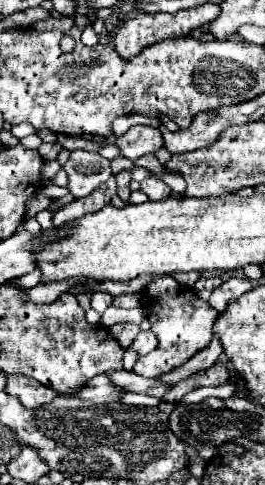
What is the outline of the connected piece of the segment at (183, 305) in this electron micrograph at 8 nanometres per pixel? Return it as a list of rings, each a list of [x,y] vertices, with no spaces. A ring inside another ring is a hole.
[[[163,276],[153,280],[141,294],[141,308],[147,320],[151,322],[151,330],[157,336],[159,344],[151,354],[141,356],[133,372],[147,378],[157,378],[181,364],[185,364],[189,358],[193,358],[197,352],[209,346],[213,338],[213,322],[217,318],[217,310],[213,310],[205,300],[201,300],[193,288],[187,288],[183,284],[177,284],[173,278]]]

